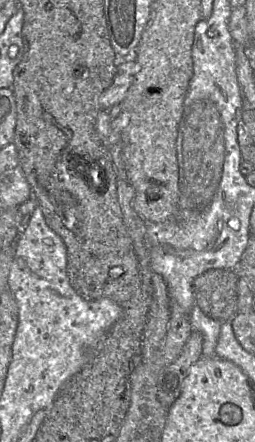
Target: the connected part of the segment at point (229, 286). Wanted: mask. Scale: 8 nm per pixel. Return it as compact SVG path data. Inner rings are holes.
M210 269L198 275L192 284L194 303L208 317L231 321L238 313L238 272Z

